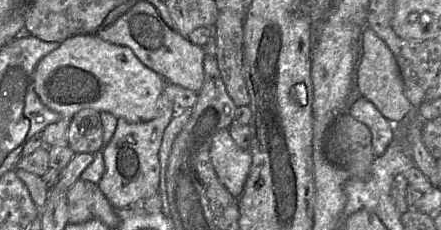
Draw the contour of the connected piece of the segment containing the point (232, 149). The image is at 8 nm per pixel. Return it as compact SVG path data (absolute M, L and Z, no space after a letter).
M222 129L213 137L210 159L220 182L239 200L252 164L250 149L240 148L229 129Z

